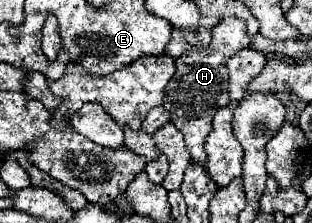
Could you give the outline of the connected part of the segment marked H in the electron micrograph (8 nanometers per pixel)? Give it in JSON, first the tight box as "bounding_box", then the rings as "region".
{"bounding_box":[163,16,251,164],"region":[[[235,16],[229,20],[221,20],[221,24],[213,28],[211,36],[213,40],[209,48],[191,48],[189,52],[185,52],[185,56],[179,56],[175,60],[177,70],[173,74],[173,80],[169,80],[165,88],[165,100],[163,100],[163,108],[171,114],[171,122],[185,136],[185,144],[193,156],[193,162],[199,164],[207,164],[205,160],[207,154],[203,150],[203,144],[207,134],[211,132],[211,120],[217,108],[229,104],[229,90],[227,90],[229,78],[227,78],[225,60],[233,56],[237,50],[249,46],[251,40],[245,34],[245,22]]]}

